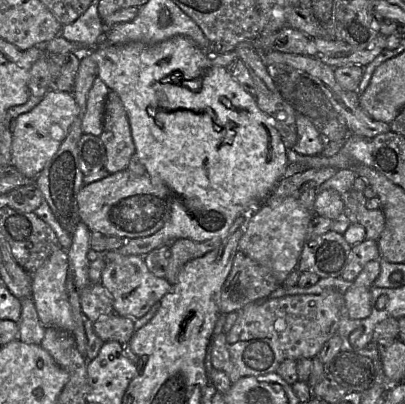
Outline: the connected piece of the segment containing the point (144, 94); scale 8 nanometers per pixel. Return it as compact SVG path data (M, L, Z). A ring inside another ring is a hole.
M176 36L157 44L129 42L119 45L101 44L95 48L97 53L98 77L110 90L115 91L122 100L130 123L131 135L135 145L135 154L146 168L146 174L166 185L172 192L170 216L165 225L150 236L128 239L121 248L114 251L106 251L103 253L106 262L129 255L144 257L150 251L165 245L170 245L173 241L181 238L188 238L198 242L206 241L227 232L233 222L246 211L253 210L256 213L283 176L286 166L289 163L287 149L284 146L279 132L272 125L271 118L260 110L255 98L233 79L226 68L212 65L205 50L200 49L191 39L185 36ZM174 72L181 73L181 78L174 78L170 83L163 83L163 80L170 77Z

